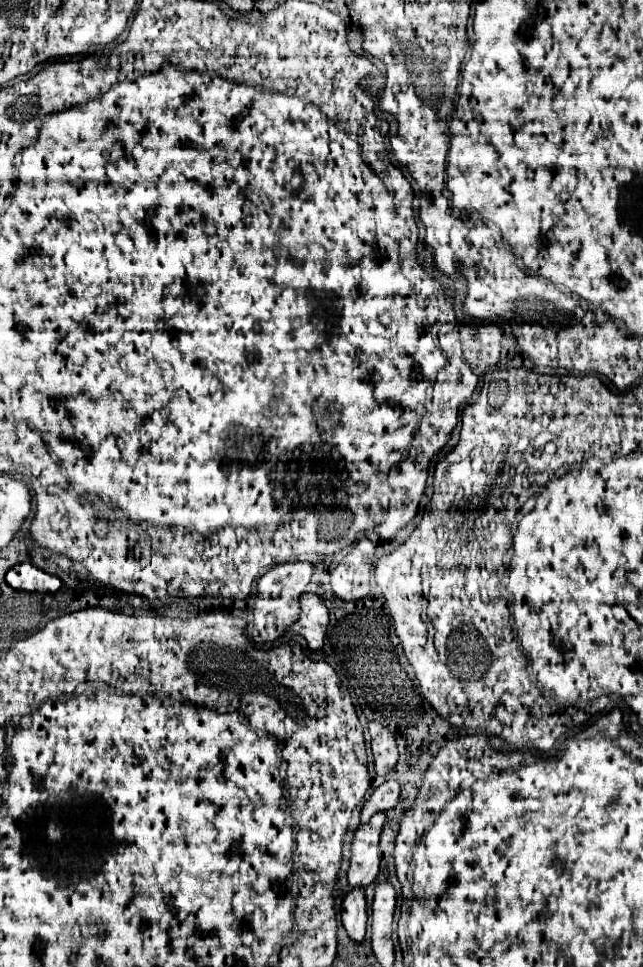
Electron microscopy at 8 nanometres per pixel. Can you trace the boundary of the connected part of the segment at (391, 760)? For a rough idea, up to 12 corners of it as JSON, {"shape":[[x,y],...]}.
{"shape":[[369,721],[377,775],[397,765],[395,735],[379,721]]}

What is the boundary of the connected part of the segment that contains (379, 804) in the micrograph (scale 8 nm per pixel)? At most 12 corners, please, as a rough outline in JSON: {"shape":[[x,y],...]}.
{"shape":[[385,781],[365,801],[361,823],[393,809],[399,783]]}

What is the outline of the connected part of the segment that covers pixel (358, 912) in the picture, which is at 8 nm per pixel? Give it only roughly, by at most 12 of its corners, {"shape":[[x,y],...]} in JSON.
{"shape":[[363,889],[343,899],[341,913],[347,935],[361,943],[367,929],[367,903]]}

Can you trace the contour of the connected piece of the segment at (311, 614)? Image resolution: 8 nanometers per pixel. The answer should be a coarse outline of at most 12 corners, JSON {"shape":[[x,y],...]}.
{"shape":[[303,593],[301,617],[289,631],[309,649],[325,645],[329,611],[315,593]]}

